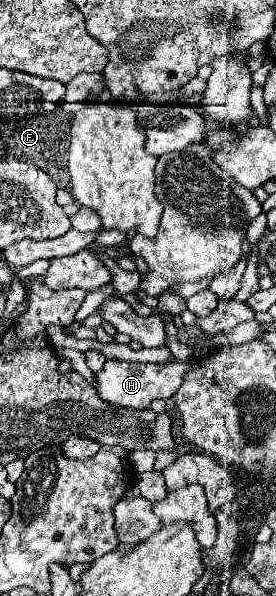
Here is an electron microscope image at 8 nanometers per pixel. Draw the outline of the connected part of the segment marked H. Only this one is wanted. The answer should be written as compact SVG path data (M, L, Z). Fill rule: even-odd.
M108 359L102 367L102 371L98 371L94 375L96 389L98 389L100 399L104 399L112 405L148 409L154 399L170 399L178 391L188 365L190 365L190 361L186 361L186 363L172 361L172 363L160 365L160 363L128 363L128 361Z

